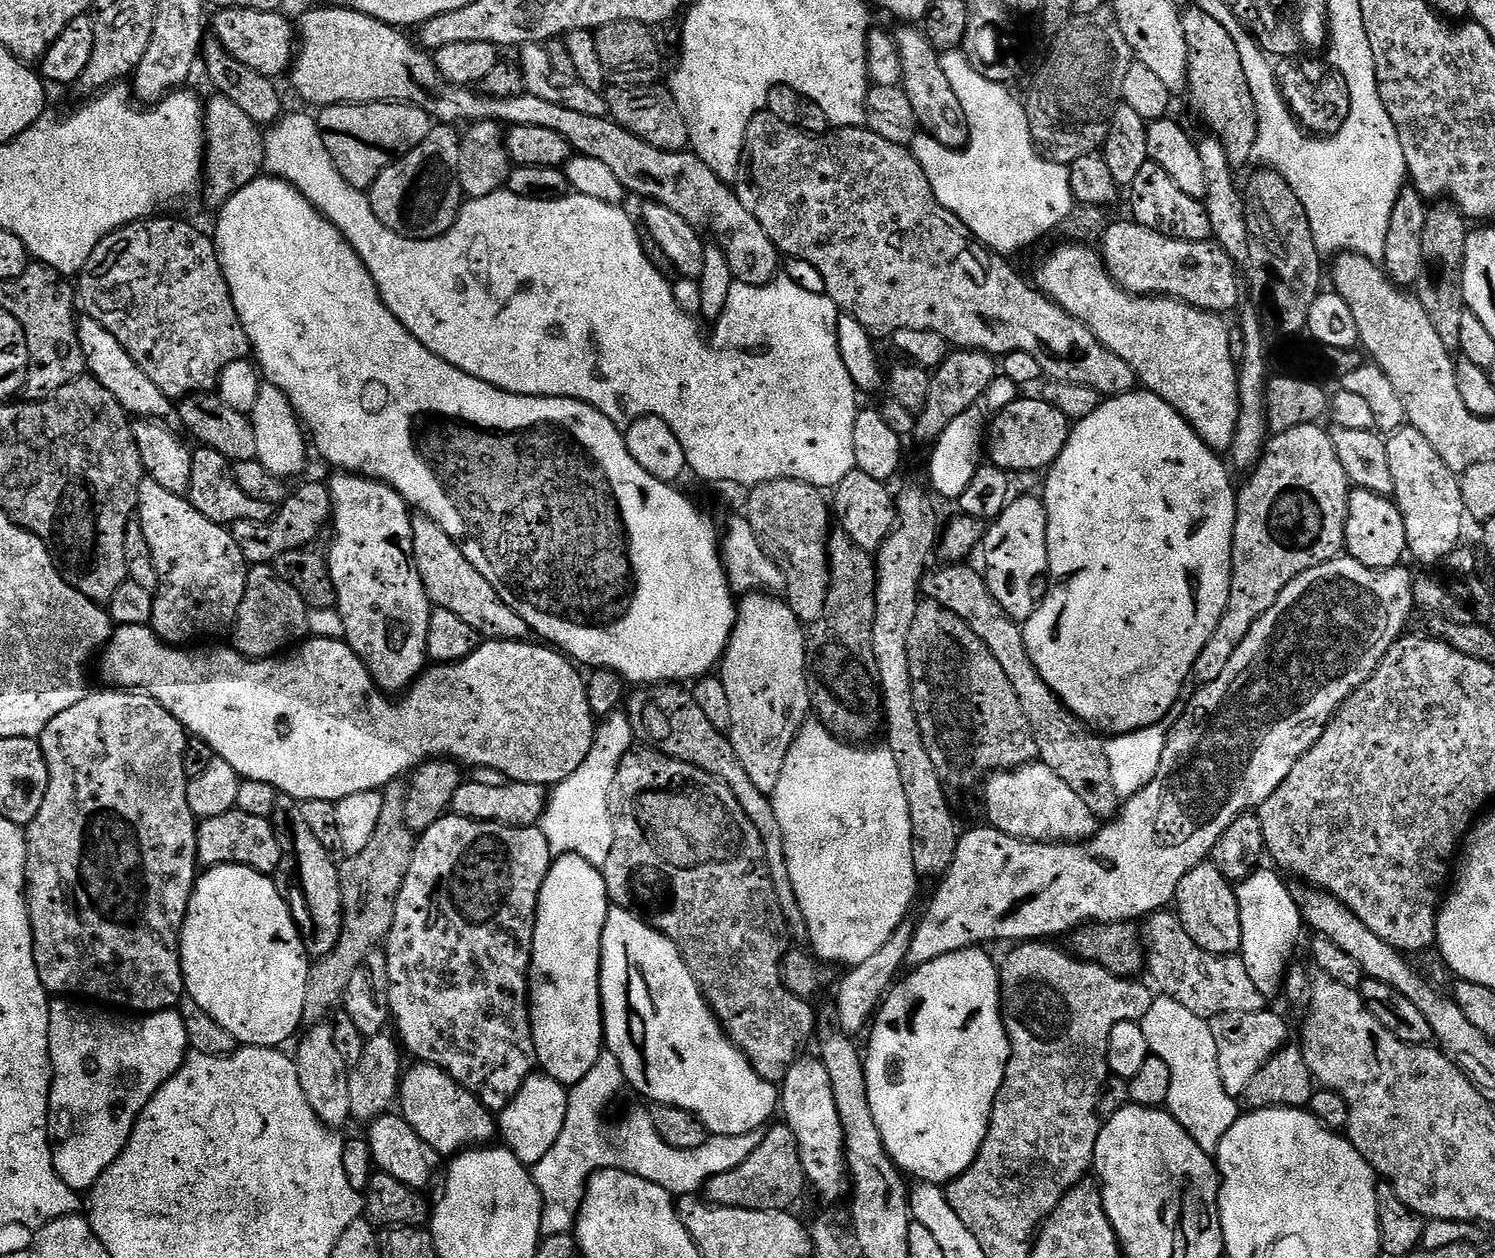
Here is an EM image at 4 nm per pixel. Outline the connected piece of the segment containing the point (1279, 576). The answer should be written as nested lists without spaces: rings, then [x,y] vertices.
[[[1320,424],[1294,426],[1294,430],[1275,433],[1264,445],[1264,456],[1252,469],[1244,485],[1239,485],[1236,494],[1236,525],[1232,539],[1232,581],[1230,582],[1230,602],[1224,611],[1222,622],[1218,622],[1218,630],[1202,646],[1202,654],[1198,654],[1198,662],[1194,662],[1191,679],[1203,686],[1214,682],[1214,678],[1226,670],[1226,662],[1230,662],[1234,650],[1242,646],[1242,638],[1250,634],[1250,626],[1274,602],[1278,602],[1278,594],[1298,574],[1310,570],[1314,566],[1322,566],[1335,560],[1345,551],[1344,535],[1346,534],[1346,518],[1348,517],[1348,493],[1350,485],[1346,478],[1346,470],[1342,470],[1342,462],[1338,462],[1338,454],[1334,450],[1329,429]]]

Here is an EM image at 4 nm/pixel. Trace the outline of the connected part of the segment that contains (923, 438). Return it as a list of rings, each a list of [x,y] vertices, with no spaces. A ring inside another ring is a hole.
[[[956,350],[940,363],[940,367],[931,373],[931,377],[930,395],[926,398],[926,406],[917,415],[912,431],[914,440],[920,444],[928,444],[927,446],[935,445],[946,426],[950,426],[950,422],[954,422],[958,414],[966,414],[966,410],[981,403],[991,383],[998,377],[998,360],[986,352]]]

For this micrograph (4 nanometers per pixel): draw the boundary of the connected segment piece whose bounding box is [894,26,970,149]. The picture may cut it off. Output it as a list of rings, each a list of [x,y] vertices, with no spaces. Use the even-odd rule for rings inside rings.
[[[904,26],[900,33],[895,33],[896,48],[900,52],[900,74],[902,77],[902,87],[904,93],[910,98],[910,106],[914,106],[917,125],[927,135],[933,136],[942,146],[947,148],[964,148],[970,138],[970,126],[966,122],[966,110],[962,110],[962,102],[958,102],[957,96],[954,95],[954,86],[946,79],[946,73],[942,71],[940,65],[940,53],[935,46],[929,42],[923,31],[916,26]]]

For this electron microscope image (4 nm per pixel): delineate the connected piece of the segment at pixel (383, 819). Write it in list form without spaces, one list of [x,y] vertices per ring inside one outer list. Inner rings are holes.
[[[403,779],[396,780],[393,784],[383,789],[384,801],[382,802],[382,815],[378,817],[378,826],[374,830],[374,838],[370,838],[366,850],[357,856],[350,856],[339,865],[340,889],[342,890],[342,910],[344,911],[344,929],[338,938],[338,946],[329,956],[319,957],[308,969],[308,985],[306,986],[306,1006],[304,1007],[304,1024],[325,1023],[343,1005],[346,986],[350,986],[350,977],[354,970],[362,966],[362,962],[371,952],[377,951],[387,941],[394,914],[398,894],[402,890],[402,882],[406,878],[406,870],[410,870],[410,862],[414,858],[417,833],[410,830],[406,824],[406,796],[409,785]]]

